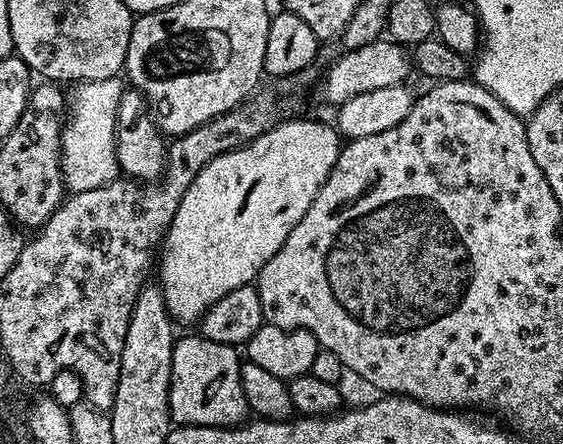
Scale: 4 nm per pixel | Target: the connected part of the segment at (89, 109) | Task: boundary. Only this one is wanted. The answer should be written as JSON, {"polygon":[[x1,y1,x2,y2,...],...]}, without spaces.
{"polygon":[[123,78,78,83,66,99,66,118,60,134,60,172,69,192,98,189,117,182,121,174,116,156,116,118,118,101,123,97,126,83]]}

